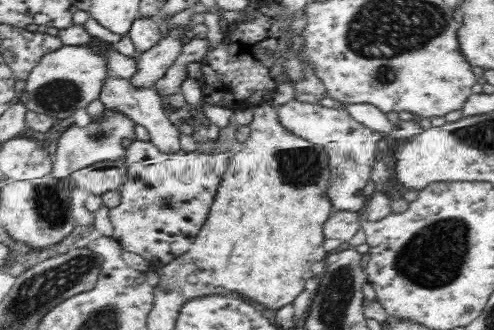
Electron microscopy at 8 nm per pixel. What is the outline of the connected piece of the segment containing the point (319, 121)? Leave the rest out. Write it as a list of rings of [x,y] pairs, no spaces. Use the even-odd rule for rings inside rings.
[[[292,99],[276,107],[279,123],[296,136],[322,146],[326,151],[331,170],[328,198],[333,204],[333,211],[357,212],[367,202],[364,188],[370,179],[372,166],[376,162],[378,142],[384,134],[372,131],[364,124],[357,122],[346,109],[324,107],[318,103],[310,104]]]

